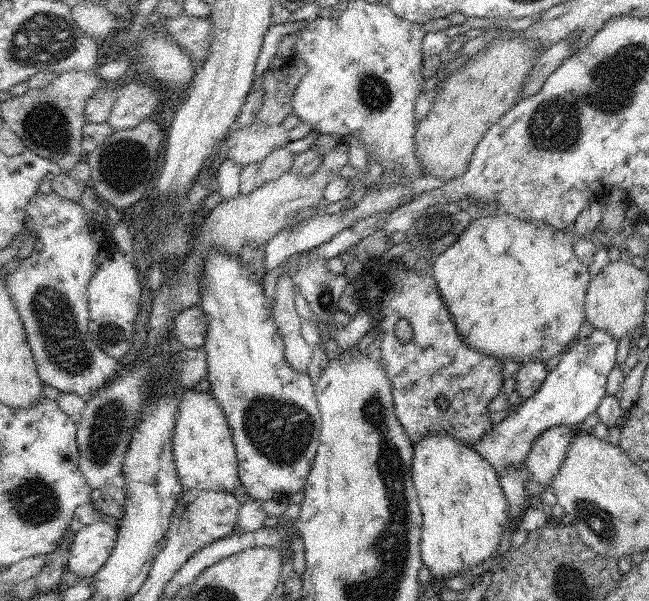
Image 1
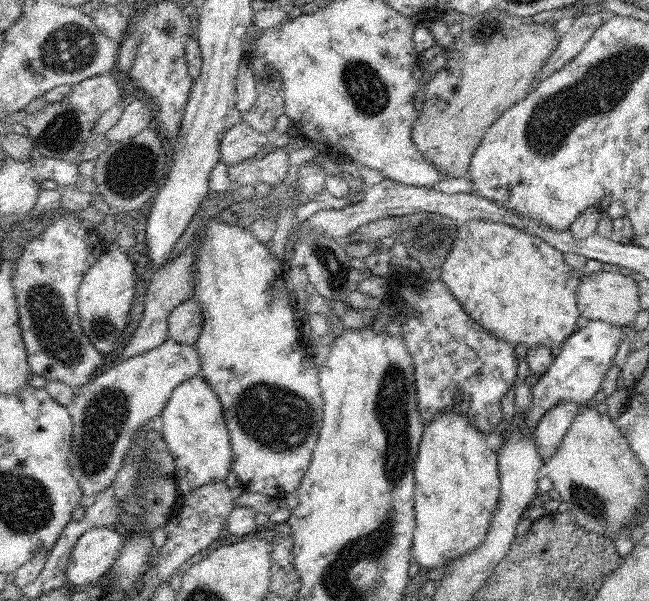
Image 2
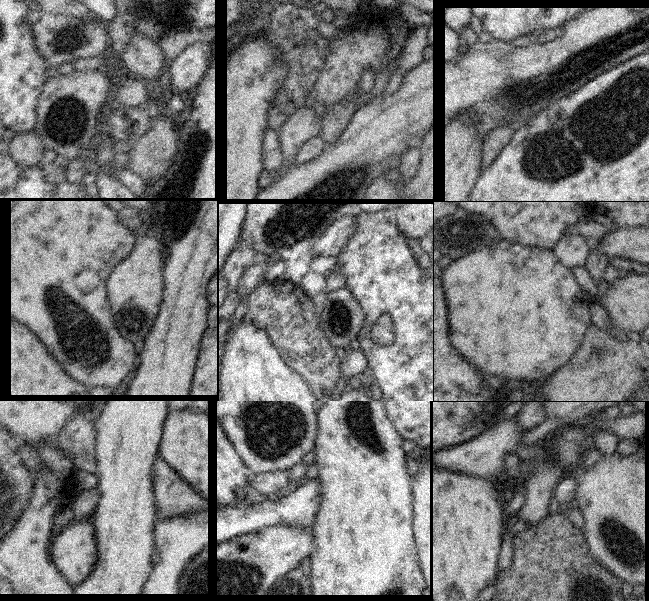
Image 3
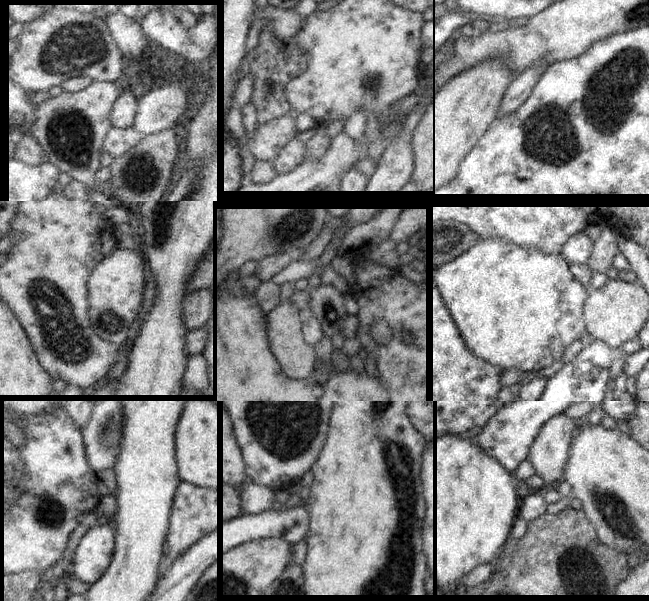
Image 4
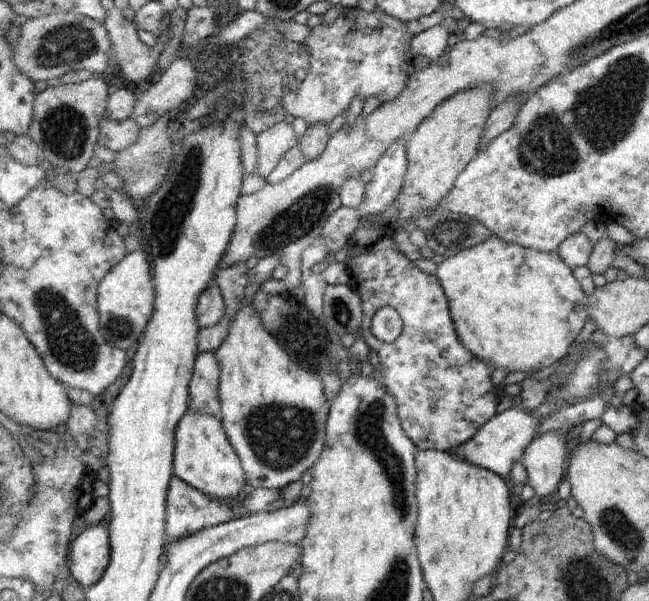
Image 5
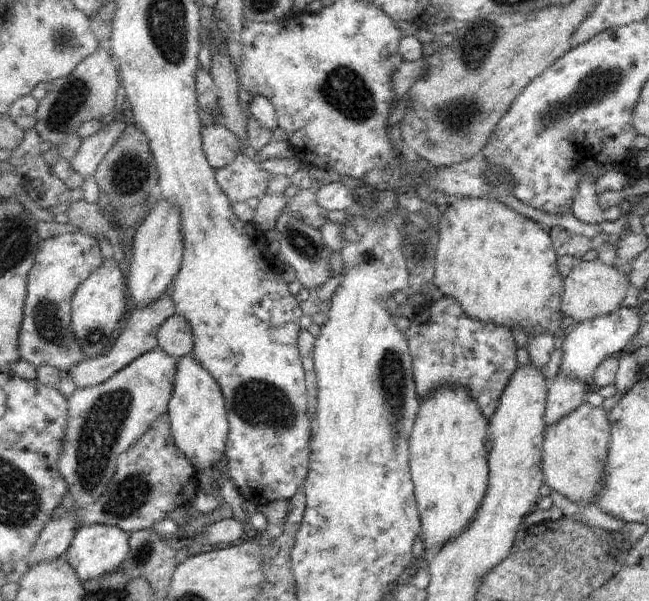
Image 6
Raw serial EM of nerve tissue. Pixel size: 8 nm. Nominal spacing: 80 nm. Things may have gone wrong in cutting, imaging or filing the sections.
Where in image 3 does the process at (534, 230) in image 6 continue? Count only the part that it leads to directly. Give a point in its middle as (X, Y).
(518, 311)

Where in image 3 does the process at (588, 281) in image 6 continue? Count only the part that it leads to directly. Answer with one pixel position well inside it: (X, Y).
(641, 300)

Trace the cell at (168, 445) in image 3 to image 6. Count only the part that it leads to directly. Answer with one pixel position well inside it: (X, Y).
(199, 417)

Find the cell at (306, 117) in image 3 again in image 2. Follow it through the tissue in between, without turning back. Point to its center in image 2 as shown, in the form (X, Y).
(243, 142)

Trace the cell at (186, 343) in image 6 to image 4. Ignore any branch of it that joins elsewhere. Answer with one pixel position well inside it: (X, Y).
(199, 307)

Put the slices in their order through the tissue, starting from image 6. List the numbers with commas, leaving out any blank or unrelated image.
6, 2, 1, 4, 5, 3

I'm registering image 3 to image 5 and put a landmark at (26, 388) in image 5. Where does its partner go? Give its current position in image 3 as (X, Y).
(38, 387)

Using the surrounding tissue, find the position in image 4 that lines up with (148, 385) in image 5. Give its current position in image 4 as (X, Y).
(144, 378)

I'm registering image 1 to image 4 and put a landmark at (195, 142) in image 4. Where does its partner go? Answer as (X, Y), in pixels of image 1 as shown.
(183, 132)

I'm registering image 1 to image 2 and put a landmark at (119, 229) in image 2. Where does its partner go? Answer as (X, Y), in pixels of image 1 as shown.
(116, 230)

